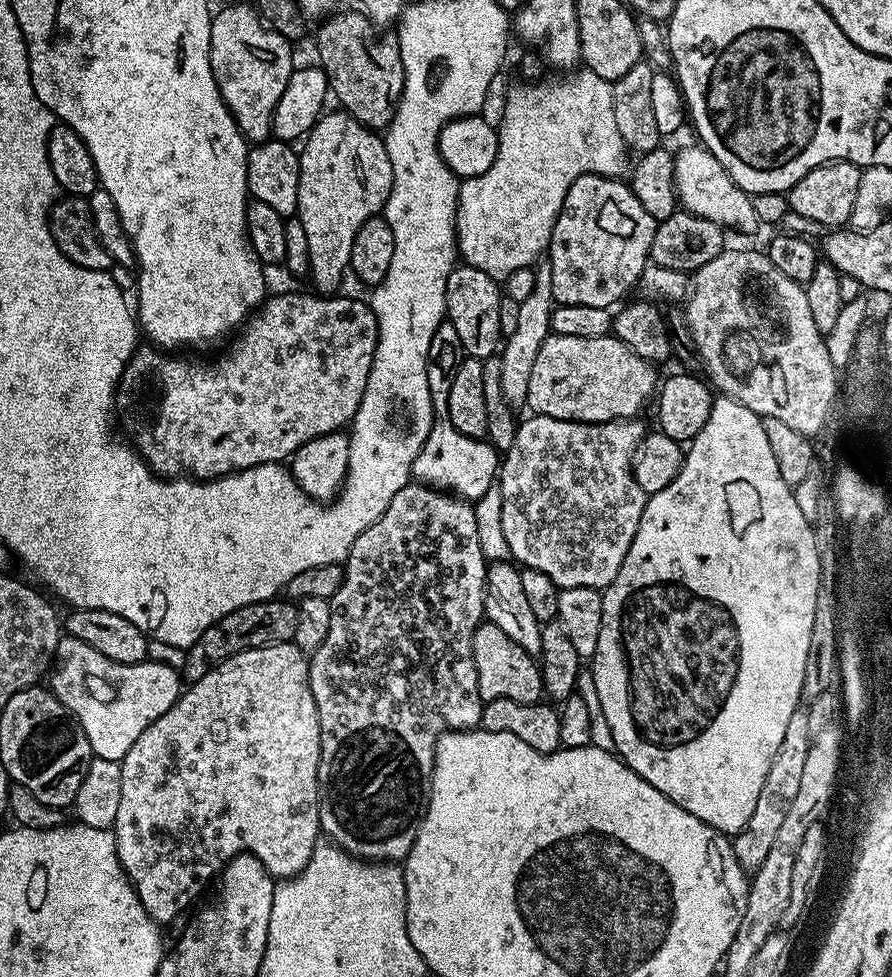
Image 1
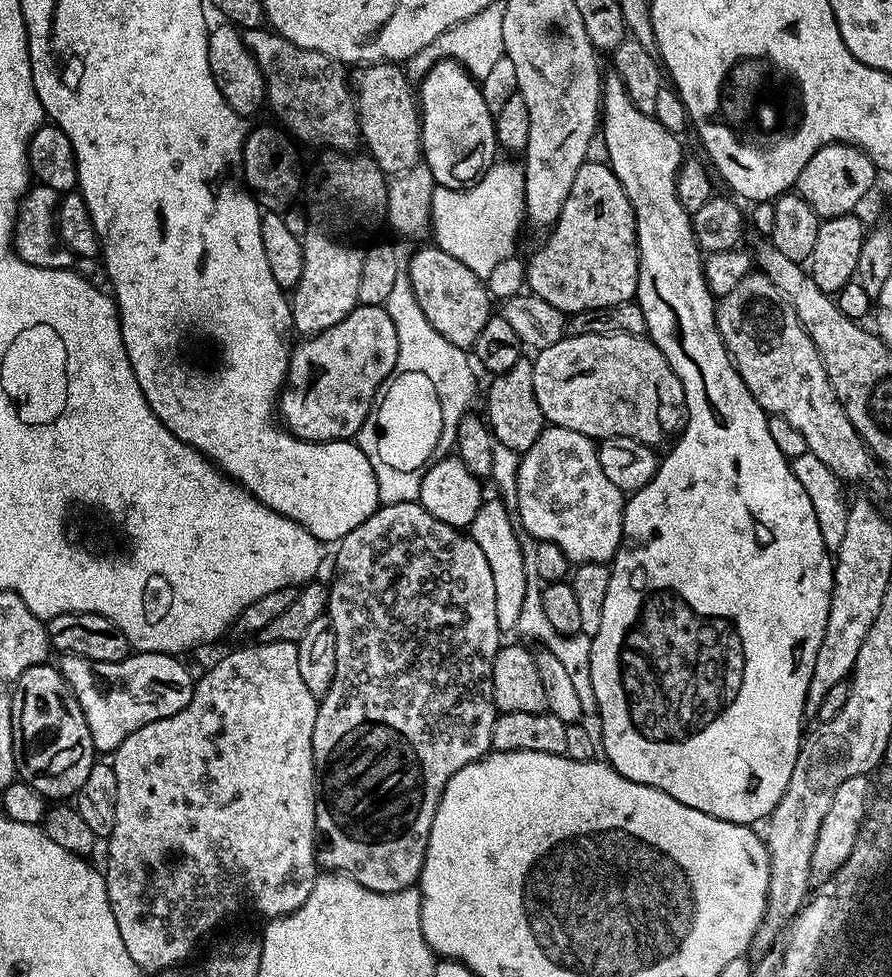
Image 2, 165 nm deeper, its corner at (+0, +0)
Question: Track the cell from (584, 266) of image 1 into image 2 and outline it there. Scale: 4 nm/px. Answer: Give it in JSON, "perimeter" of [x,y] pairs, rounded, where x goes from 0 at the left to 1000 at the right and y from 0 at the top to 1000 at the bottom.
{"perimeter":[[[657,166],[650,171],[648,182],[643,182],[643,190],[639,190],[639,203],[635,203],[635,211],[630,211],[630,219],[611,242],[614,243],[611,244],[610,251],[590,266],[590,295],[595,302],[608,305],[608,309],[617,309],[617,313],[626,313],[626,317],[635,321],[683,315],[712,304],[717,279],[713,220],[706,211],[706,203],[702,203],[702,194],[697,194],[693,182],[680,167]]]}

